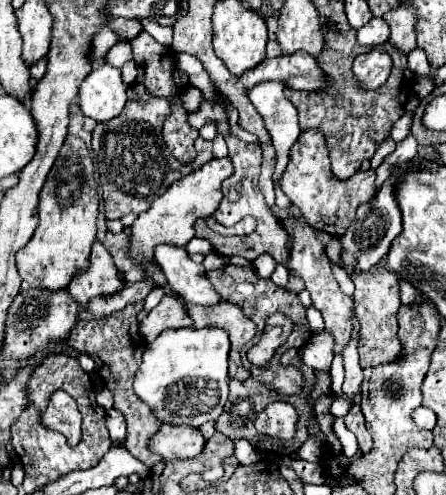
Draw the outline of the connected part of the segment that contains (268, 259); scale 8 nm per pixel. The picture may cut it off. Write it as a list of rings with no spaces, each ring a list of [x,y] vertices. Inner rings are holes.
[[[263,253],[263,255],[259,255],[255,261],[253,261],[253,265],[255,265],[255,269],[257,269],[257,273],[261,275],[261,277],[269,277],[273,271],[275,271],[275,261],[273,261],[273,257],[269,255],[269,253]]]

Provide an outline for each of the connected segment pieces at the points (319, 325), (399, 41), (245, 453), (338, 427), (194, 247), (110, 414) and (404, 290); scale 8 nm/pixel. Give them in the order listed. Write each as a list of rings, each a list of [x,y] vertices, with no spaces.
[[[307,307],[307,323],[309,323],[309,329],[311,333],[315,335],[317,331],[323,329],[323,319],[321,319],[321,313],[315,309],[315,307]]]
[[[399,7],[397,11],[389,11],[389,15],[383,17],[391,29],[389,45],[393,45],[399,53],[409,55],[417,43],[415,43],[415,15],[411,7]]]
[[[245,439],[235,443],[234,455],[242,466],[249,466],[259,461],[257,450]]]
[[[337,419],[335,421],[335,433],[337,433],[337,437],[339,437],[339,441],[341,441],[341,445],[343,445],[343,451],[345,451],[345,455],[351,459],[355,453],[357,453],[357,439],[355,439],[355,435],[345,427],[345,423],[343,423],[343,419]]]
[[[195,237],[195,239],[193,239],[185,249],[187,249],[189,253],[201,253],[201,255],[209,255],[209,253],[213,251],[211,243],[205,241],[205,239],[199,239],[199,237]]]
[[[117,409],[107,411],[107,429],[111,435],[111,441],[123,441],[125,439],[125,419]]]
[[[401,281],[401,301],[403,301],[403,305],[405,307],[413,305],[413,309],[415,309],[419,305],[419,303],[415,303],[415,301],[419,301],[417,297],[419,297],[419,291],[415,287],[411,287],[409,283],[403,283]]]

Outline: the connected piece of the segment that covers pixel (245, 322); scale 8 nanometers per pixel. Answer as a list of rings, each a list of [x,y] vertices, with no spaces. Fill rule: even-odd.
[[[225,299],[217,307],[193,307],[185,303],[189,317],[193,319],[193,327],[197,329],[213,329],[219,327],[227,331],[231,339],[231,357],[229,357],[229,377],[245,381],[251,373],[241,365],[241,349],[255,339],[257,325],[245,317],[245,313],[237,307],[227,303]]]

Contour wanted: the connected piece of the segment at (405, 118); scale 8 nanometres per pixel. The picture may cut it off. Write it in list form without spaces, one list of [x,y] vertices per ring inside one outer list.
[[[406,113],[394,123],[390,136],[396,143],[403,141],[410,134],[412,118],[410,113]]]

